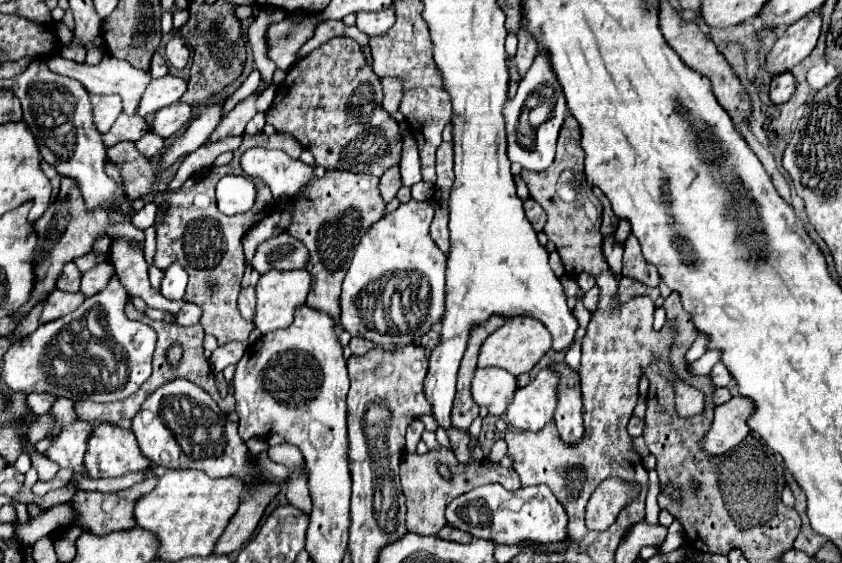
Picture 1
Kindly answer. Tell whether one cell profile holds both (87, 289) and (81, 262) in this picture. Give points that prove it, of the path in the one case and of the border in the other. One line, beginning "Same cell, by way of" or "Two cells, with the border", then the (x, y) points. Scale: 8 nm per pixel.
Two cells, with the border (81, 274), (88, 271), (88, 269), (92, 269), (92, 267), (96, 267), (98, 263), (104, 263), (104, 261), (108, 260)

